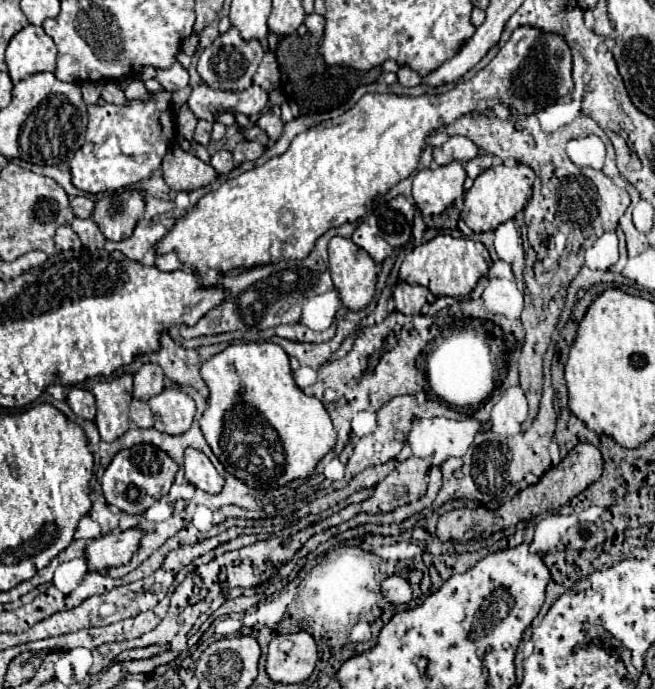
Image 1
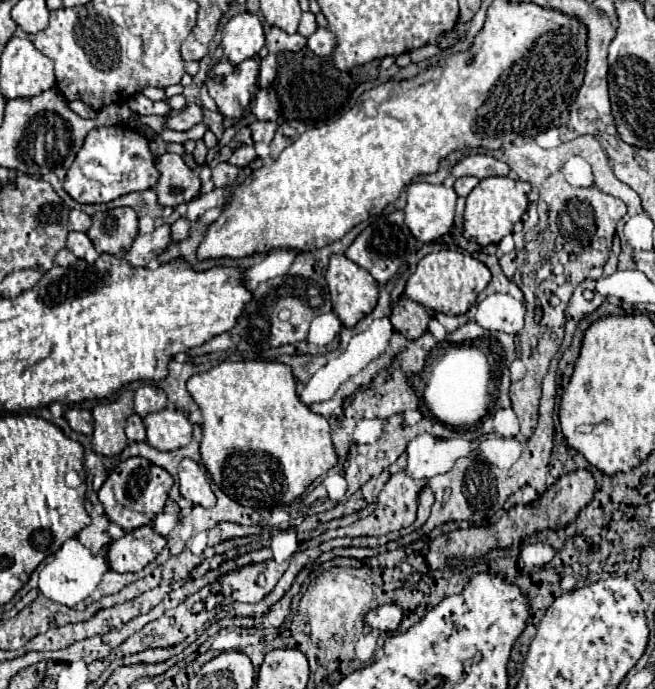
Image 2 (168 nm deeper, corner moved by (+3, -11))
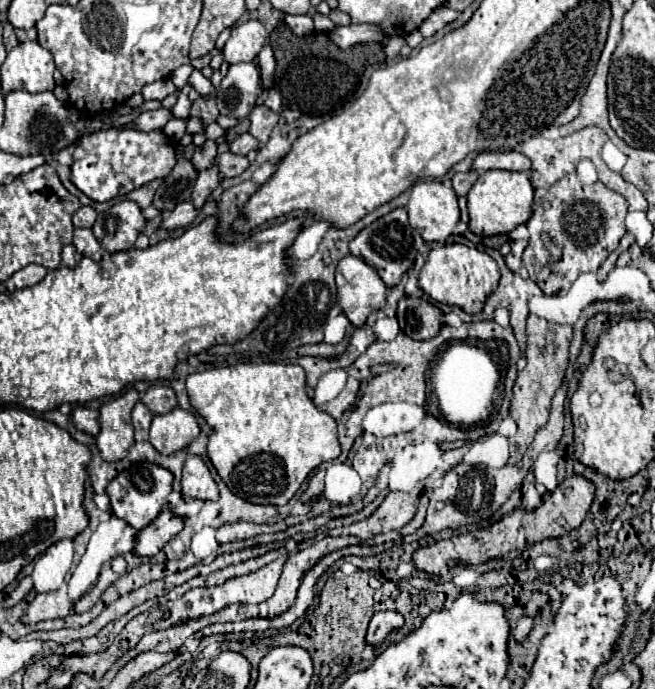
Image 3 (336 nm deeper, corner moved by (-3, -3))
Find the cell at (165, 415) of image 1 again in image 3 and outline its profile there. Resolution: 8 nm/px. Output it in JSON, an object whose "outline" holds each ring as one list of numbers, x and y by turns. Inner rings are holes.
{"outline":[[180,407,152,419,150,443,164,455,186,449,198,435,200,427,194,413]]}

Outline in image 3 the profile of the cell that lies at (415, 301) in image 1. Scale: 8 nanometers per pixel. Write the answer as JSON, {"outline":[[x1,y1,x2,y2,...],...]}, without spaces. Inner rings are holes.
{"outline":[[404,297,398,301,400,329,412,339,430,339,442,327,442,311,426,299]]}

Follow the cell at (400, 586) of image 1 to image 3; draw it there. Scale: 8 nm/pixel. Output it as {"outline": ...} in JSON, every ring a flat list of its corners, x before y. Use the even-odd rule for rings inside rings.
{"outline":[[378,611,370,619,366,641,370,645,378,645,388,637,392,629,400,629,402,625,404,625,404,617,398,611]]}

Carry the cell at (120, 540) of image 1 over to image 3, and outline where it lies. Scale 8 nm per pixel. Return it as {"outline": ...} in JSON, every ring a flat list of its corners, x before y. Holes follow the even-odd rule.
{"outline":[[162,511,154,523,146,525,138,531,138,539,134,545,136,557,154,557,174,535,178,535,184,527,184,521,170,511]]}

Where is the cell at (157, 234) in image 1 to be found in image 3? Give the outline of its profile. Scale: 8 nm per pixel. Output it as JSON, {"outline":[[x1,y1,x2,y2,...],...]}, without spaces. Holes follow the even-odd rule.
{"outline":[[186,201,186,203,180,203,162,223,160,223,160,229,168,229,168,231,172,231,172,229,180,229,180,227,188,227,192,221,194,221,194,217,198,215,198,211,192,207,192,203,190,201]]}

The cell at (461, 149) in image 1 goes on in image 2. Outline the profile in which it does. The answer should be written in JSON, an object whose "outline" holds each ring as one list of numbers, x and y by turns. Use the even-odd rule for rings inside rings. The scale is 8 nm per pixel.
{"outline":[[468,155,454,165,452,175,454,177,472,175,472,177,478,177,478,179,486,179,486,177,492,177,492,175,508,177,510,167,504,161,498,161,496,157,490,157,490,155]]}

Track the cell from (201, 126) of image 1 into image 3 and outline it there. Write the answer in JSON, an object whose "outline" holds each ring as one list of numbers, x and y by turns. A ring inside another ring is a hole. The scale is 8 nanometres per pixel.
{"outline":[[206,139,206,143,202,147,196,147,192,163,198,171,202,171,202,169,208,169,214,165,214,157,216,157,216,143]]}

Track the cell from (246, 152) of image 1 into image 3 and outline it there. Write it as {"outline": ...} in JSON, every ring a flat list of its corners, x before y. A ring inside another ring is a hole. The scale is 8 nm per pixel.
{"outline":[[244,133,244,135,240,135,240,137,230,145,230,151,236,153,236,155,248,155,250,151,254,151,254,149,258,149,258,147,260,147,258,139,254,139,250,133]]}

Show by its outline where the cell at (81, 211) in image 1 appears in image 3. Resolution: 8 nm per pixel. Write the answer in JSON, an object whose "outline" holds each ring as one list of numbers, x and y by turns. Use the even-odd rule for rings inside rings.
{"outline":[[80,207,74,213,72,221,74,221,74,227,92,227,96,221,96,211,92,207]]}

